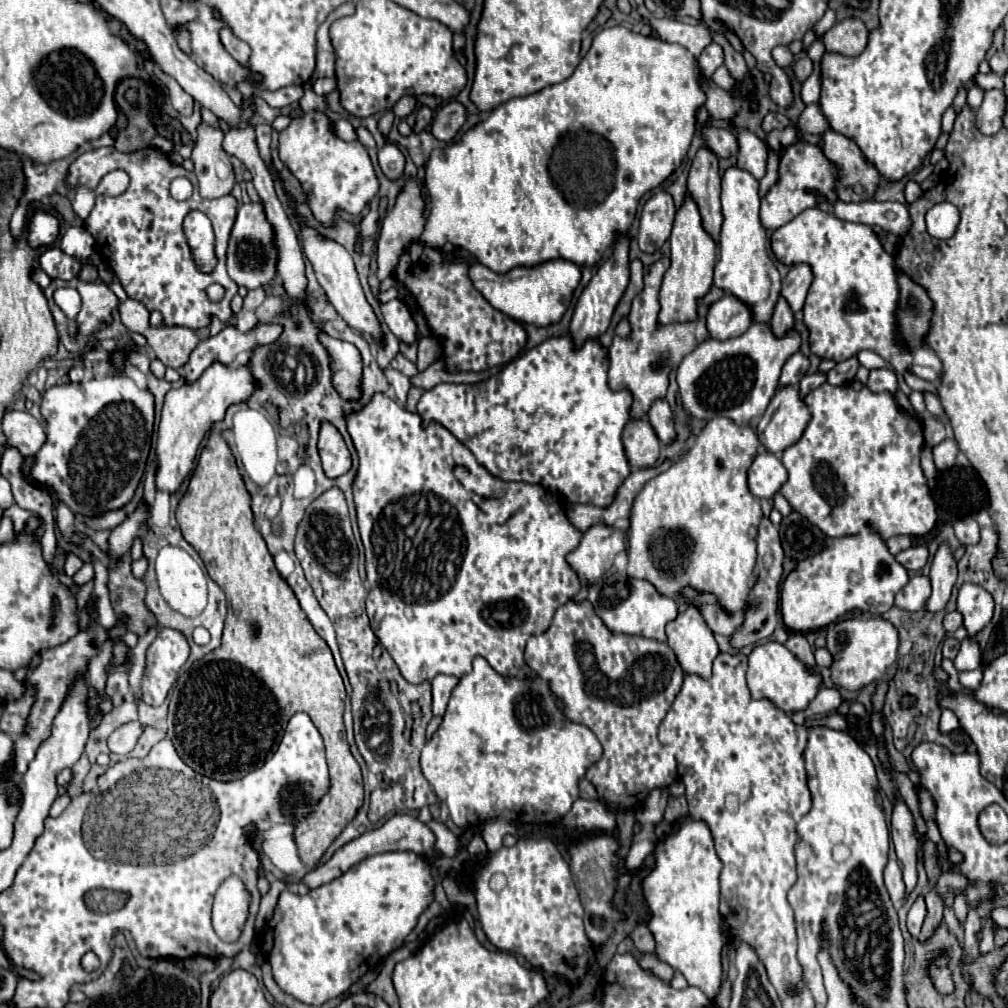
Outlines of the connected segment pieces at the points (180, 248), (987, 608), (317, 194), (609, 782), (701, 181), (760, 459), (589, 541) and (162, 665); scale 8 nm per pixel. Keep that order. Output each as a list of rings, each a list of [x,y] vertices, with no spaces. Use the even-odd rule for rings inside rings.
[[[96,148],[90,152],[80,154],[68,168],[68,174],[64,178],[66,188],[74,190],[78,184],[84,184],[86,188],[94,190],[100,178],[106,172],[112,172],[116,168],[122,168],[130,176],[130,186],[122,196],[96,196],[94,210],[86,218],[84,226],[90,234],[112,234],[112,246],[102,244],[100,254],[106,258],[106,262],[112,266],[114,274],[120,278],[120,284],[124,286],[126,294],[134,300],[140,300],[148,306],[148,310],[158,310],[164,316],[164,324],[168,326],[186,326],[192,330],[206,328],[212,322],[212,316],[216,316],[220,322],[228,322],[232,316],[230,300],[238,292],[236,282],[230,280],[226,274],[226,246],[230,228],[236,218],[236,198],[232,194],[226,194],[222,198],[202,198],[196,190],[196,174],[186,172],[182,166],[176,166],[168,160],[168,156],[156,148],[144,148],[130,154],[118,152],[116,148]],[[176,176],[186,176],[194,184],[194,194],[188,200],[174,200],[170,196],[170,182]],[[200,210],[204,212],[212,226],[214,226],[214,250],[216,250],[216,266],[212,272],[202,272],[196,266],[196,260],[192,256],[192,250],[188,248],[186,236],[184,236],[184,218],[188,212]],[[208,284],[222,284],[226,288],[226,294],[220,302],[210,302],[206,298],[206,286]]]
[[[968,582],[962,584],[958,592],[956,610],[964,616],[962,626],[966,628],[968,636],[976,636],[990,624],[994,614],[994,600],[982,586],[970,586]]]
[[[314,110],[300,118],[292,118],[290,126],[280,132],[278,152],[280,160],[298,178],[302,190],[306,192],[312,216],[326,228],[338,218],[338,208],[358,216],[380,190],[380,182],[366,148],[358,140],[344,142],[338,138],[334,132],[334,122],[326,112]]]
[[[588,598],[582,602],[568,600],[556,610],[550,628],[528,640],[526,662],[536,674],[552,682],[552,692],[564,702],[564,714],[568,714],[568,718],[572,718],[574,722],[588,726],[598,736],[604,748],[604,756],[596,764],[592,764],[586,772],[586,778],[598,790],[598,800],[622,808],[632,808],[640,804],[652,788],[670,786],[674,782],[676,760],[670,754],[670,750],[658,742],[656,732],[660,718],[664,718],[668,706],[672,704],[672,698],[676,698],[682,686],[684,670],[666,642],[648,640],[644,636],[614,634],[598,618]]]
[[[700,146],[692,160],[692,168],[688,174],[688,192],[696,198],[700,206],[700,214],[704,218],[704,228],[716,240],[720,234],[720,174],[718,174],[718,156],[708,148]]]
[[[772,452],[758,454],[748,470],[748,488],[756,498],[772,498],[786,480],[788,474],[780,458]]]
[[[604,522],[590,526],[580,544],[566,556],[570,566],[578,572],[580,582],[594,584],[612,566],[616,552],[624,548],[628,530],[618,530]]]
[[[162,628],[158,638],[146,650],[146,678],[142,680],[144,702],[150,706],[160,706],[174,680],[178,678],[178,670],[190,656],[188,640],[182,632],[172,628]]]

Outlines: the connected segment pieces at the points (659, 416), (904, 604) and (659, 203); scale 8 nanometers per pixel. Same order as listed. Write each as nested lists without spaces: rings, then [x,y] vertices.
[[[656,398],[648,410],[648,422],[652,424],[656,436],[660,438],[660,442],[664,444],[670,444],[672,438],[676,436],[676,430],[674,430],[674,414],[668,406],[668,402],[664,398]]]
[[[916,574],[896,594],[896,606],[904,610],[920,610],[926,606],[928,598],[930,598],[930,578],[924,574]]]
[[[658,192],[644,204],[640,216],[640,230],[638,230],[640,250],[654,252],[662,248],[662,244],[670,238],[674,212],[676,206],[668,192]]]

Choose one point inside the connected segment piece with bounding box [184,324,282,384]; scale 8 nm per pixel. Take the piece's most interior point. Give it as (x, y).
(222, 348)

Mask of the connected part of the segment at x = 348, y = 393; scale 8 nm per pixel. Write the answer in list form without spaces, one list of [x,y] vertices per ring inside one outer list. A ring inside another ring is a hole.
[[[320,334],[320,340],[324,346],[328,346],[328,352],[334,358],[334,386],[340,392],[344,400],[358,400],[360,398],[360,354],[354,344],[348,344],[344,340],[330,338],[328,334]]]

